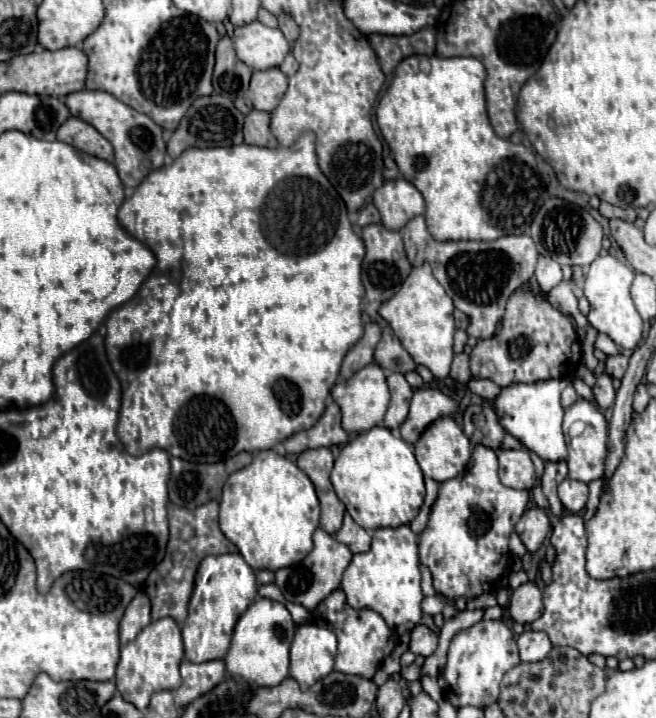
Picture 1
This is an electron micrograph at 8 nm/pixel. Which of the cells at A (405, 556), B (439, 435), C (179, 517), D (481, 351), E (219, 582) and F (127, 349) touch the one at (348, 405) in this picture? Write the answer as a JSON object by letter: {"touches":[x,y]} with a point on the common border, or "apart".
{"A":"apart","B":"apart","C":"apart","D":"apart","E":"apart","F":{"touches":[331,388]}}

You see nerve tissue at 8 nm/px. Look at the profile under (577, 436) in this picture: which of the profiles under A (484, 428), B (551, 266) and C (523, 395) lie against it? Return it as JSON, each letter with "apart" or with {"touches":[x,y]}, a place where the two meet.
{"A":"apart","B":"apart","C":{"touches":[563,434]}}

